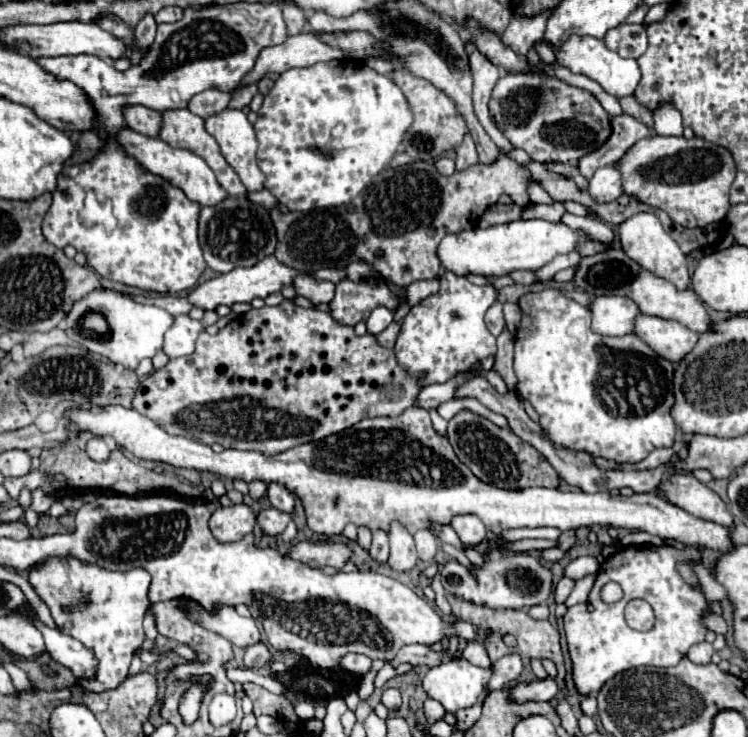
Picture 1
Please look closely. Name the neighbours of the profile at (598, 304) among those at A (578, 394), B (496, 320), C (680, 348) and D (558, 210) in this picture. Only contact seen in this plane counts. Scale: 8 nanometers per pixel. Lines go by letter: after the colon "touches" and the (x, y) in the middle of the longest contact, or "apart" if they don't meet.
A: touches (600, 333)
B: apart
C: touches (634, 322)
D: apart

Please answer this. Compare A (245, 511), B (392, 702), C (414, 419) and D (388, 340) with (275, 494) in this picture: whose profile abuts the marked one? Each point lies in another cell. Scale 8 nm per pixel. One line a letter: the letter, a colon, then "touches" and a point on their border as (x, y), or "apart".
A: apart
B: apart
C: touches (285, 486)
D: apart

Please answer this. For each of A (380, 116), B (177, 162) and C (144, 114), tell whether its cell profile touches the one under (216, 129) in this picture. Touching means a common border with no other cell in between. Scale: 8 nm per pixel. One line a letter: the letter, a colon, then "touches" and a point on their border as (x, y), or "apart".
A: touches (256, 156)
B: apart
C: apart

